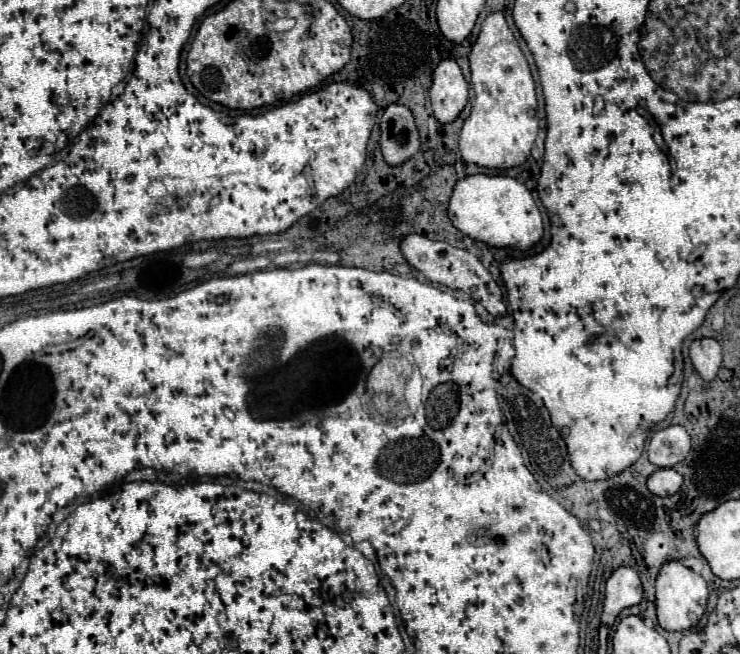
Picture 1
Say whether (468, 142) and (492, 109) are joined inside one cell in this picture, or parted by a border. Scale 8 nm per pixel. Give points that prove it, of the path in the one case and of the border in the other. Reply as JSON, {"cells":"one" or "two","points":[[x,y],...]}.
{"cells":"one","points":[[489,132]]}

